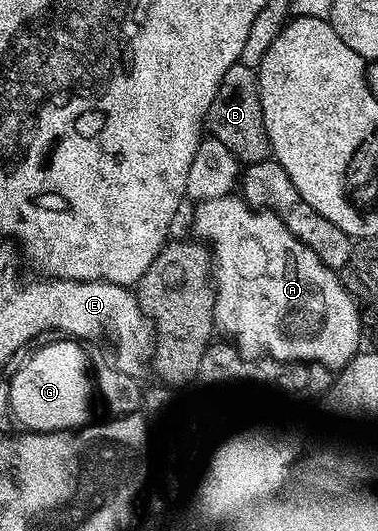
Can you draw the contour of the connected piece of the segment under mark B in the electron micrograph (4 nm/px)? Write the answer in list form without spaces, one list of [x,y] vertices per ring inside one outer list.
[[[240,62],[225,70],[225,78],[221,78],[217,94],[213,94],[213,106],[209,106],[205,128],[214,139],[229,146],[240,165],[256,164],[271,156],[271,143],[267,137],[259,101],[257,72],[252,65],[250,68],[247,62]]]

